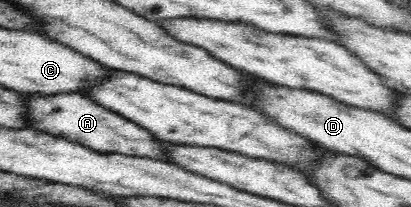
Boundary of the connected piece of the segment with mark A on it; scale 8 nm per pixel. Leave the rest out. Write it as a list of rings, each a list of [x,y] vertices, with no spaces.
[[[25,94],[25,97],[27,97],[28,108],[30,108],[28,120],[35,130],[63,138],[99,154],[120,154],[127,158],[131,156],[150,158],[173,164],[167,153],[168,147],[149,133],[149,130],[108,110],[105,106],[93,101],[91,97],[84,97],[80,94],[55,94],[55,96]]]

